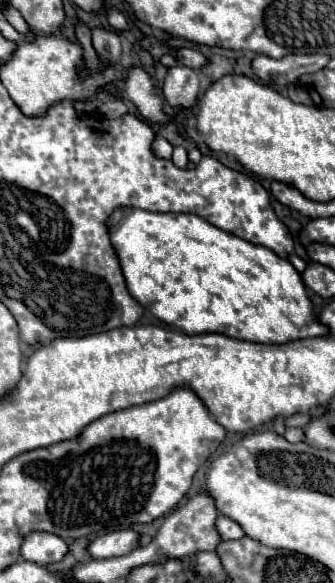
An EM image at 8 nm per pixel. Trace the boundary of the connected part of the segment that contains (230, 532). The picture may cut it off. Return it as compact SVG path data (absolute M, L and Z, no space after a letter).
M217 516L215 528L217 528L221 540L237 540L237 538L245 536L243 528L237 522L233 522L231 518L227 518L227 516Z

